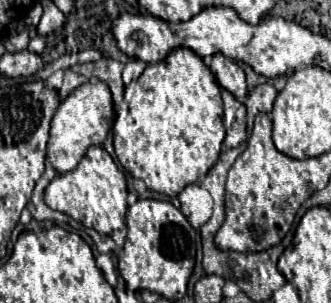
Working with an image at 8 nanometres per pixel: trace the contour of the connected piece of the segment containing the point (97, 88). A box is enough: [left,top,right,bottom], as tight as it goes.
[48,81,114,173]

